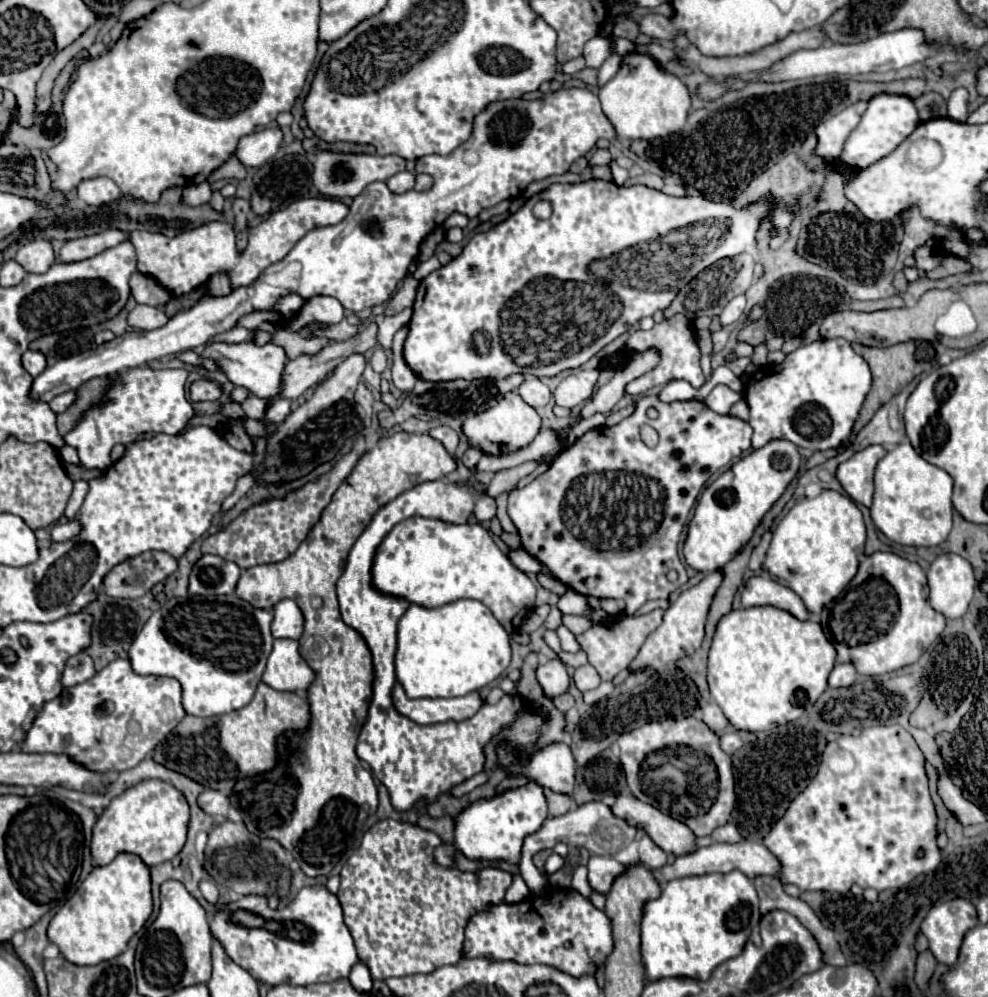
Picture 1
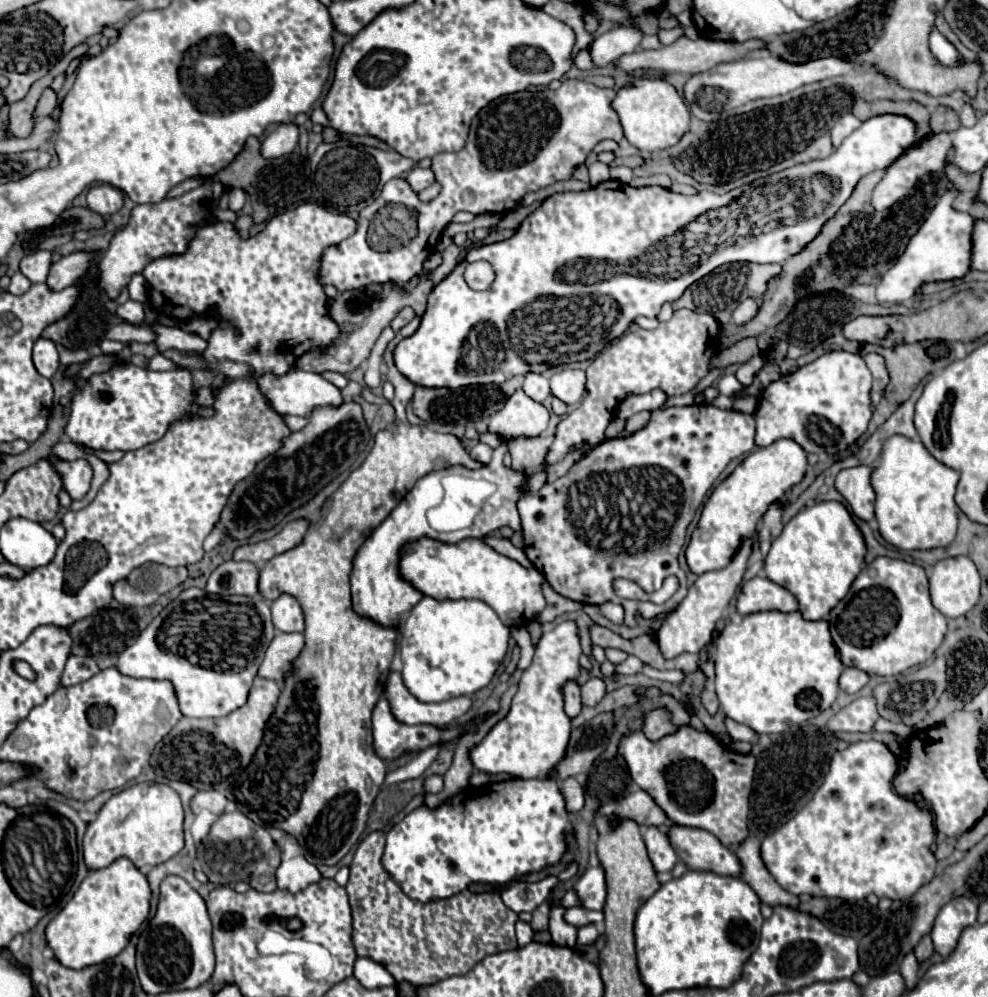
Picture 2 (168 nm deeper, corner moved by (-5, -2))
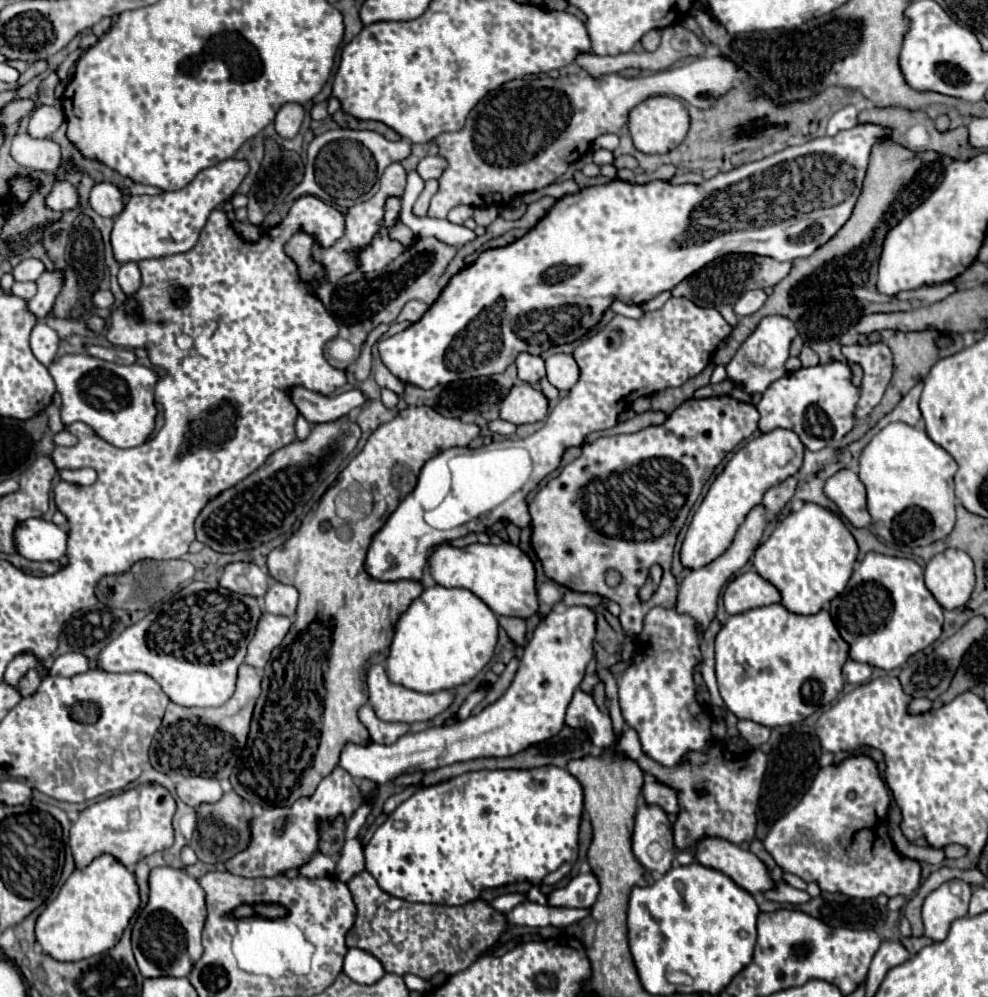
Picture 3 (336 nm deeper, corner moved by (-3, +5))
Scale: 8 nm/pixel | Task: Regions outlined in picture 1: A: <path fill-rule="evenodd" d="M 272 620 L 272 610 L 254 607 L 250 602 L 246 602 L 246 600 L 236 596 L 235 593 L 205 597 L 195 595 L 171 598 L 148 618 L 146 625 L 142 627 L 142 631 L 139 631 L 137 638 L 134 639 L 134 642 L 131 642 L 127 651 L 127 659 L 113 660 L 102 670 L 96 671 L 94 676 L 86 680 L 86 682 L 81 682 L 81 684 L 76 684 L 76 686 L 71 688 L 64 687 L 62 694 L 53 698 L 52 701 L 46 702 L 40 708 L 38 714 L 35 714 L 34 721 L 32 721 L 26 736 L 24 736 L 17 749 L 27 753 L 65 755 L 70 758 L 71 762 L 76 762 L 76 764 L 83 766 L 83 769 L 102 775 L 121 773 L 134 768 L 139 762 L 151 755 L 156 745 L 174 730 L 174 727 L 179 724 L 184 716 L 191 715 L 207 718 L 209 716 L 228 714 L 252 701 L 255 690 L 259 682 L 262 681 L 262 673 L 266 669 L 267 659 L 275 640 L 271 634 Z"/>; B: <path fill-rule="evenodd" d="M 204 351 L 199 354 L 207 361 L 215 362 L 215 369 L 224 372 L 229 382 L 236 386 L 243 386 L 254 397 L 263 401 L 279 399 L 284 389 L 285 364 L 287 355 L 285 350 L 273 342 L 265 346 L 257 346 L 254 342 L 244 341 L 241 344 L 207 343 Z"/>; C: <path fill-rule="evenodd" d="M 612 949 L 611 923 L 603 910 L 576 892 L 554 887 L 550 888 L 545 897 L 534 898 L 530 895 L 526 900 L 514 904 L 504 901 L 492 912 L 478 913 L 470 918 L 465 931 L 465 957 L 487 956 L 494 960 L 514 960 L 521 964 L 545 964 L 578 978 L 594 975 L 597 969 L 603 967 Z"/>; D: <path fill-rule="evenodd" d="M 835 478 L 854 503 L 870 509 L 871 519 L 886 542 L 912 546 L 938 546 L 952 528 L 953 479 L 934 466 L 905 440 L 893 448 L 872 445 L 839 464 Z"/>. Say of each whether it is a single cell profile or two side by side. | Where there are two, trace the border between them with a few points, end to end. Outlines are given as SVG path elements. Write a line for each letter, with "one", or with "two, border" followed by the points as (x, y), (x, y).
A: two, border (126, 660), (130, 667), (141, 675), (171, 676), (181, 688), (181, 706), (187, 714)
B: one
C: one
D: two, border (887, 450), (874, 468), (874, 488), (870, 508)

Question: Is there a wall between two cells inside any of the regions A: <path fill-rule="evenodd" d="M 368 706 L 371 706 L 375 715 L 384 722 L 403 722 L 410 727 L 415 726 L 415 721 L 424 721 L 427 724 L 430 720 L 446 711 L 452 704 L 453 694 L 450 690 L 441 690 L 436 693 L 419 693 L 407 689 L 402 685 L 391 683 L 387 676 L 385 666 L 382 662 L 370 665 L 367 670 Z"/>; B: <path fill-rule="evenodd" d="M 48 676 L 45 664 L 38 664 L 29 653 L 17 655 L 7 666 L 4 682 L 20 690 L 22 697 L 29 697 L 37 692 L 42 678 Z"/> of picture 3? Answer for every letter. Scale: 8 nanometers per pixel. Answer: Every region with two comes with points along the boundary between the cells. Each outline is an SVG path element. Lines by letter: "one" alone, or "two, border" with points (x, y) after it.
A: one
B: two, border (41, 678), (37, 669), (31, 667), (18, 680), (18, 687)

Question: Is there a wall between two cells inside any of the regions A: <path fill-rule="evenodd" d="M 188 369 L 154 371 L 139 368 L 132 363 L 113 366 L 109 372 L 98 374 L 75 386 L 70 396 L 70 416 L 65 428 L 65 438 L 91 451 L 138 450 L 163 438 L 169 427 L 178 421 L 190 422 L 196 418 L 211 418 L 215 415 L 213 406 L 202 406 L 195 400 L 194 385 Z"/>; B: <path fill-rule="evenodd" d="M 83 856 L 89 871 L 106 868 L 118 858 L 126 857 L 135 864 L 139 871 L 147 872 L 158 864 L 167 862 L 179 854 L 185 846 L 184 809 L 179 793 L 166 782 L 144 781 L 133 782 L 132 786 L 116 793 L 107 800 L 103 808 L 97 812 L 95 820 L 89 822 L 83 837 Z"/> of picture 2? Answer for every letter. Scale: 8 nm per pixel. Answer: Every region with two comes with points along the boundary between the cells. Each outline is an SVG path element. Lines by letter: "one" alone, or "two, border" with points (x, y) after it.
A: one
B: one

